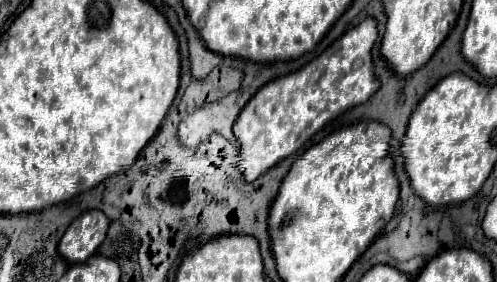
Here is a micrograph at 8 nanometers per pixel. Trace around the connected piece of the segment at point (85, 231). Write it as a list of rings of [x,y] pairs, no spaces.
[[[88,210],[72,220],[58,244],[58,250],[70,264],[84,262],[98,250],[98,246],[106,238],[108,226],[110,220],[104,216],[104,212]]]

